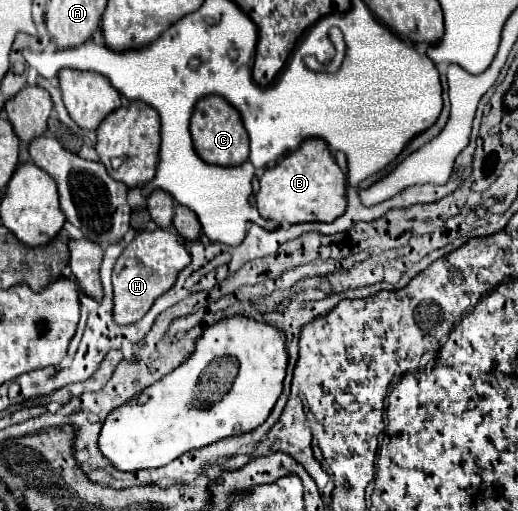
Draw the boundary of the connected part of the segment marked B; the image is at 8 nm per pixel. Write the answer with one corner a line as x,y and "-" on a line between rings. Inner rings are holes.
318,138
306,140
298,150
284,156
274,168
260,178
260,194
256,206
262,218
276,222
332,222
346,212
346,176
334,162
326,144

